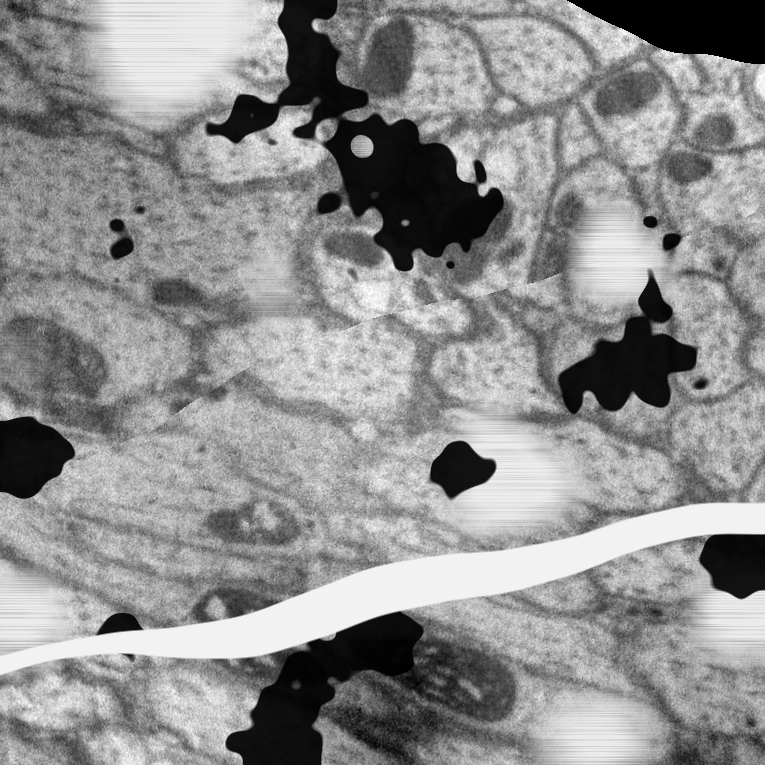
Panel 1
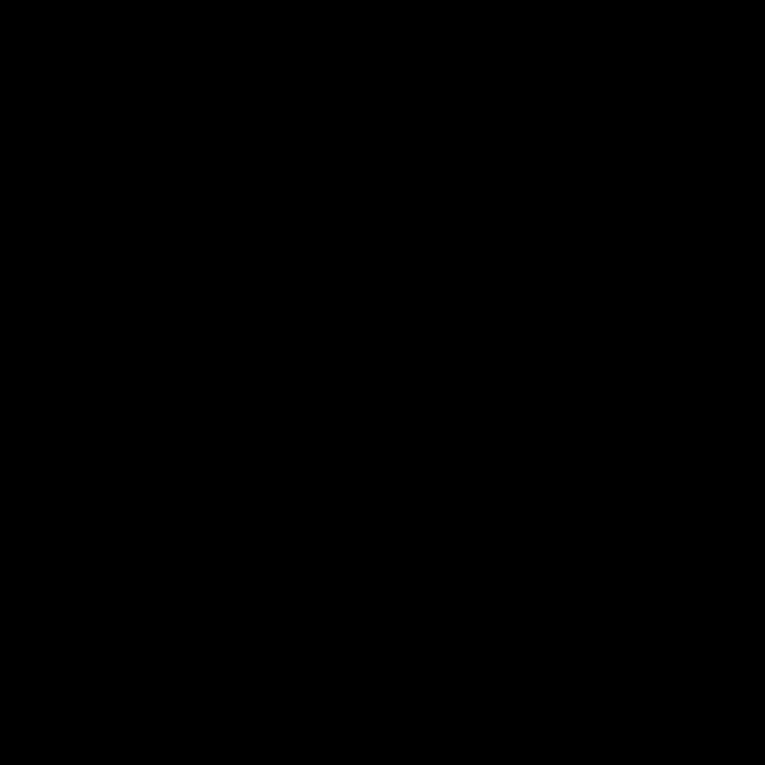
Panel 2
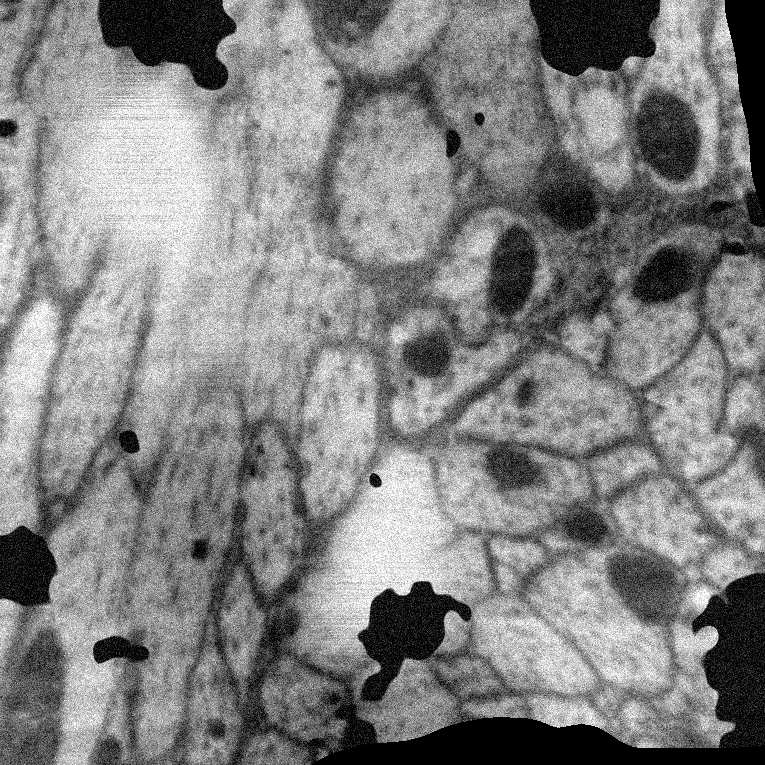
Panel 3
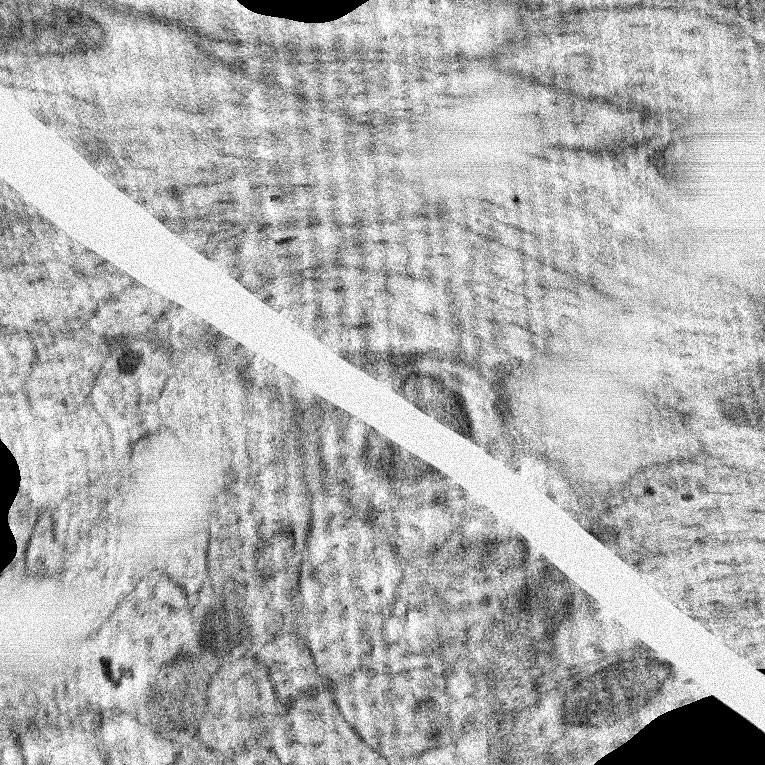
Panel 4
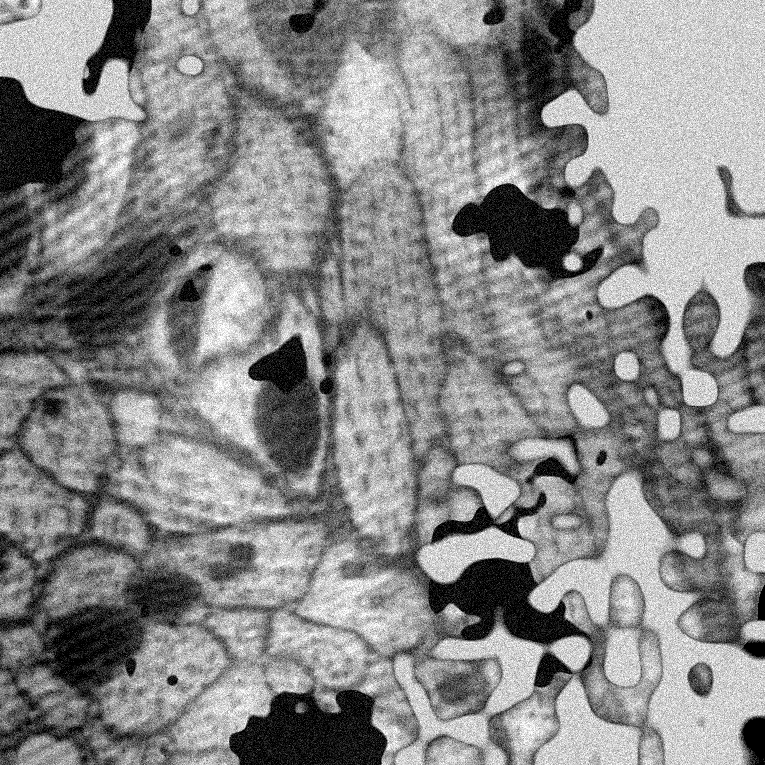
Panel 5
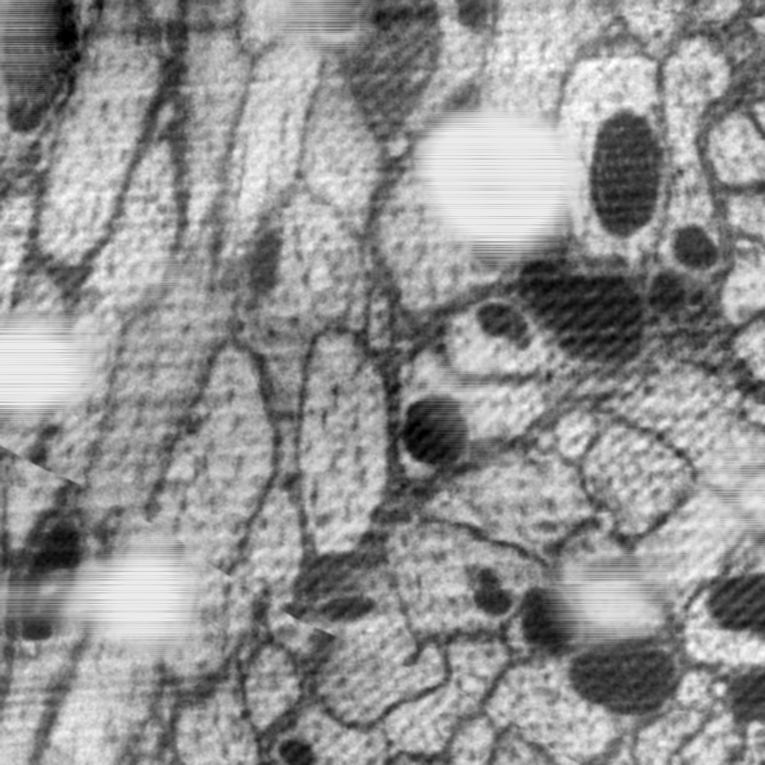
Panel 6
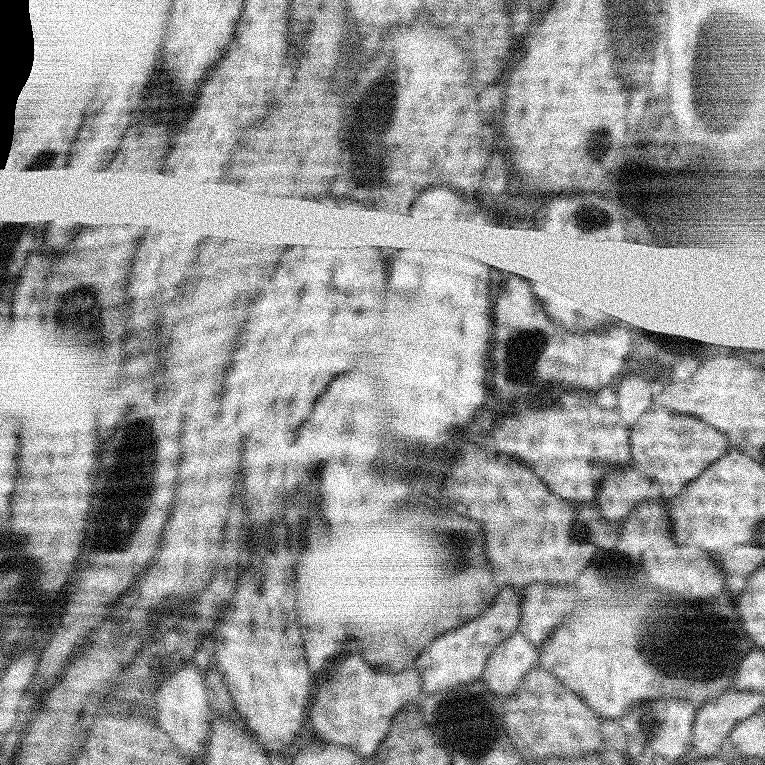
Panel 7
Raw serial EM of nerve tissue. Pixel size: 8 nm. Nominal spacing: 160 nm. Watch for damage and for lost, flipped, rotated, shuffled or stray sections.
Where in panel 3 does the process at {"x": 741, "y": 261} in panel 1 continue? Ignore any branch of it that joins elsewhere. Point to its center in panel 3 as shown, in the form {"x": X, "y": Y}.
{"x": 527, "y": 651}

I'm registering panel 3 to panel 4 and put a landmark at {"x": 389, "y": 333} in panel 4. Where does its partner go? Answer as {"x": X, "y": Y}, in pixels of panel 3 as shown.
{"x": 364, "y": 385}

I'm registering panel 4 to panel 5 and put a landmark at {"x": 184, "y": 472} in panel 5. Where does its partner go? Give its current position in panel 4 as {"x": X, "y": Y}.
{"x": 362, "y": 587}

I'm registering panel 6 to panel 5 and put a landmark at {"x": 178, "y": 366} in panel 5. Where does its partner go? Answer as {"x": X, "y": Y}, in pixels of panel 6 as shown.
{"x": 536, "y": 397}

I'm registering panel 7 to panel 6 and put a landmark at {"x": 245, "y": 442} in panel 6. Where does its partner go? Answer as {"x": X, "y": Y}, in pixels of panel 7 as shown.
{"x": 323, "y": 329}

